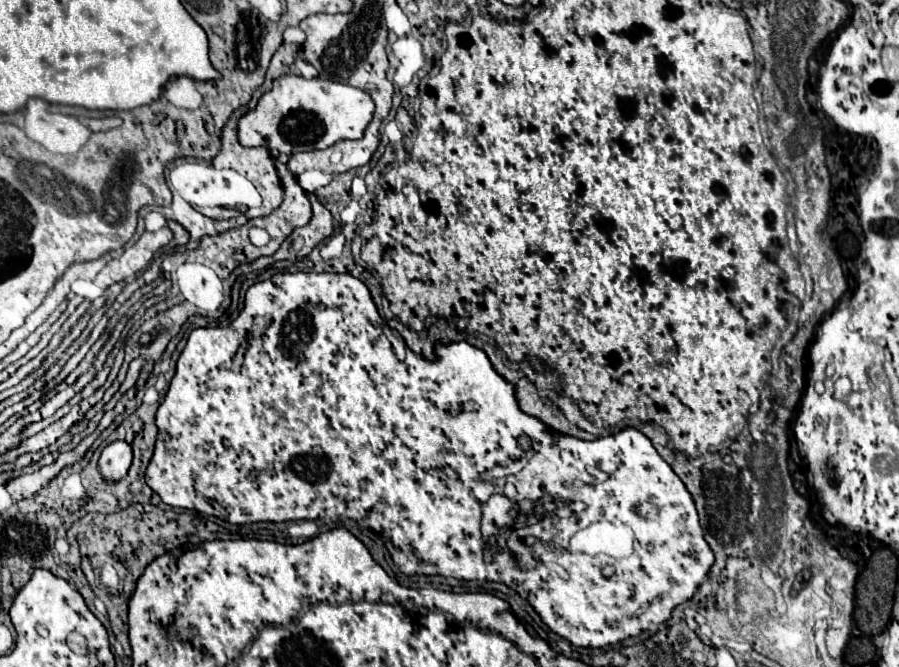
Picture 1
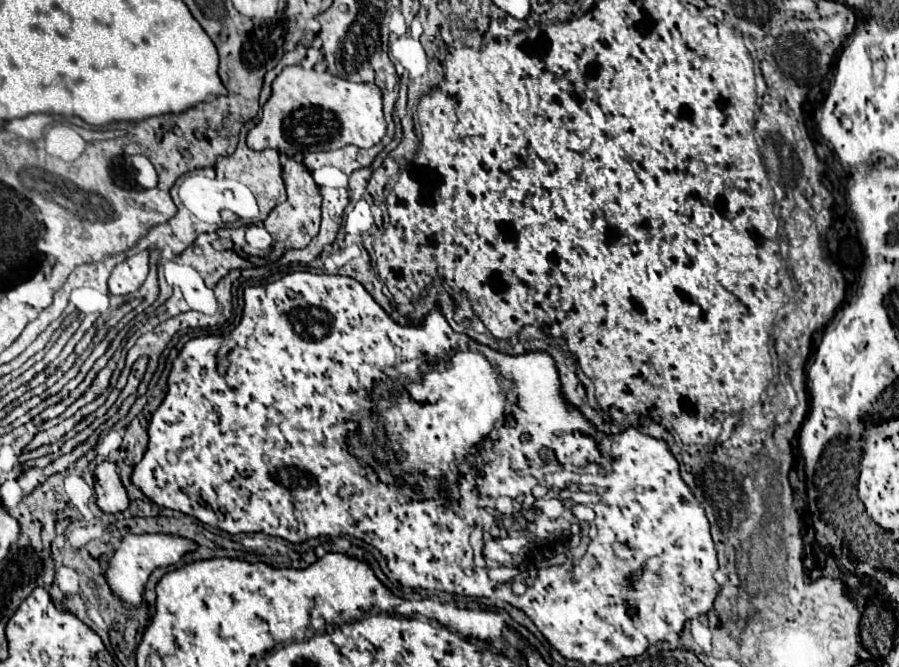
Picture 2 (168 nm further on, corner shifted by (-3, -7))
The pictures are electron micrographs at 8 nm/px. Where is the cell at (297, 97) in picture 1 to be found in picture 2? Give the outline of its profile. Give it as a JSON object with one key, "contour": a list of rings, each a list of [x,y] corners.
{"contour":[[[285,67],[273,81],[273,93],[263,105],[259,123],[247,133],[247,145],[255,151],[329,151],[345,145],[369,149],[385,135],[381,91],[375,85],[351,83],[303,67]]]}

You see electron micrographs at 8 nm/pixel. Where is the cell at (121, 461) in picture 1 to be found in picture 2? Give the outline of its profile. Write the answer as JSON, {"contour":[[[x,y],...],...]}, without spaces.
{"contour":[[[103,461],[95,469],[95,493],[97,493],[97,505],[105,513],[117,513],[125,511],[129,507],[127,491],[121,483],[119,469],[111,461]]]}

